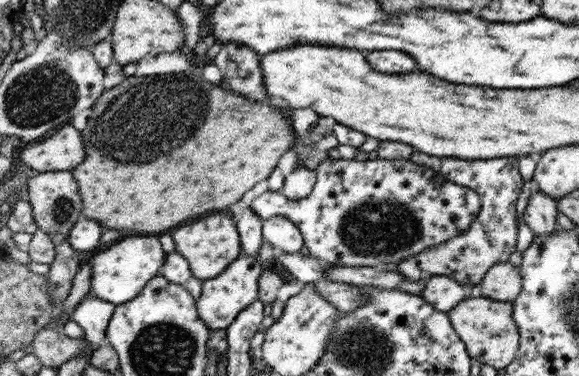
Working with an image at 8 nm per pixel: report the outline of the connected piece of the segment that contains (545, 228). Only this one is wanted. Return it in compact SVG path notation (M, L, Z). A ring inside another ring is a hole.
M532 186L532 193L528 198L523 220L534 232L534 237L540 234L550 234L558 228L556 216L559 211L556 207L557 200L540 192L536 186Z

